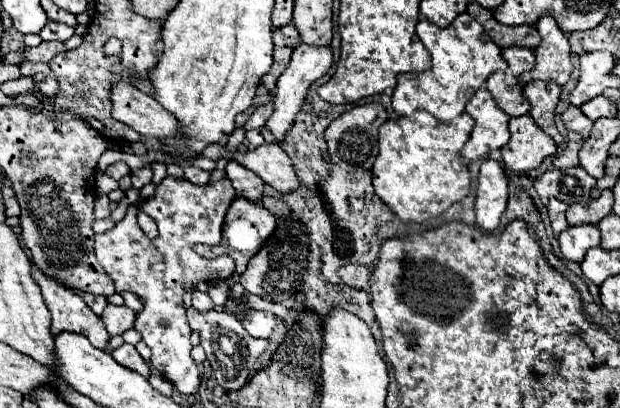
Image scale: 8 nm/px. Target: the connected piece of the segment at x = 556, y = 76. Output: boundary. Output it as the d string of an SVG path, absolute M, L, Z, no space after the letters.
M544 16L536 24L542 42L534 50L536 52L536 66L528 72L524 72L518 82L524 86L532 80L542 82L556 82L558 86L564 86L570 80L572 74L572 62L570 62L570 44L564 32L560 32L558 24L552 22L552 18Z

